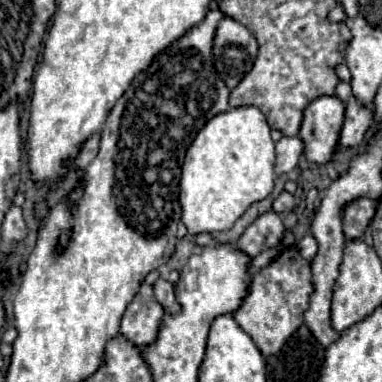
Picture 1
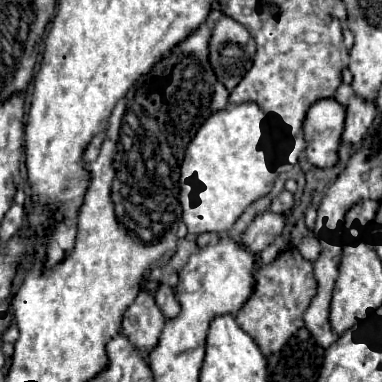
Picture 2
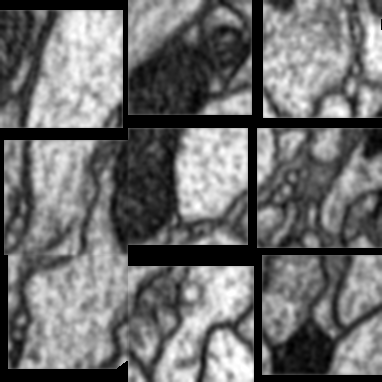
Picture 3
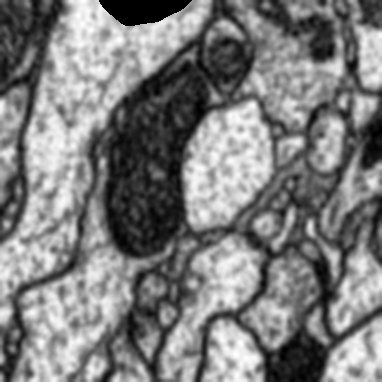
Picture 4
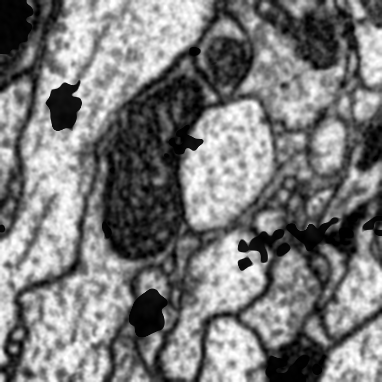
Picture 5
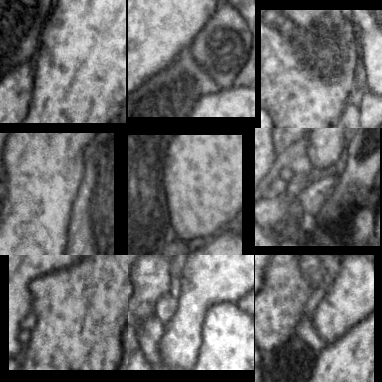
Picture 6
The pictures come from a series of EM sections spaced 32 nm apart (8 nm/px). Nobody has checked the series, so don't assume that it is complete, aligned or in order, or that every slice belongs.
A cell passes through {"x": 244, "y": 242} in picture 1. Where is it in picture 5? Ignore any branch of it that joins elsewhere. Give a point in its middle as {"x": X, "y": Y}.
{"x": 268, "y": 223}

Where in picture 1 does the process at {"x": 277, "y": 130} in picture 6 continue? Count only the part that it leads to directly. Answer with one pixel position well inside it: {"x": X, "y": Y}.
{"x": 288, "y": 150}

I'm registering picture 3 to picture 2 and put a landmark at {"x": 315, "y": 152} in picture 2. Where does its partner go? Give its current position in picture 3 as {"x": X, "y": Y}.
{"x": 317, "y": 145}

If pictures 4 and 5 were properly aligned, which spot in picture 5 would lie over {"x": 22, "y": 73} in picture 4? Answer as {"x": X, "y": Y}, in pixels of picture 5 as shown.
{"x": 22, "y": 73}

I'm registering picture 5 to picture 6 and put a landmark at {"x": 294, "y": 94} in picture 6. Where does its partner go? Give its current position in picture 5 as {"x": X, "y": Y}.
{"x": 288, "y": 85}

